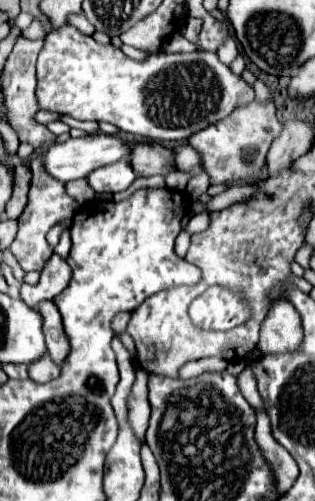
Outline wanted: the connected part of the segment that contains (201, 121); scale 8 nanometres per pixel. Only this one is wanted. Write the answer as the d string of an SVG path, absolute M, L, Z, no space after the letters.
M61 26L47 34L45 46L37 58L37 100L43 110L67 114L77 120L111 122L119 130L163 140L187 140L191 134L227 118L237 106L249 104L255 98L253 88L235 76L227 64L217 58L217 52L191 52L191 54L151 54L143 62L127 58L113 44L99 44L91 36L81 34L75 26Z

